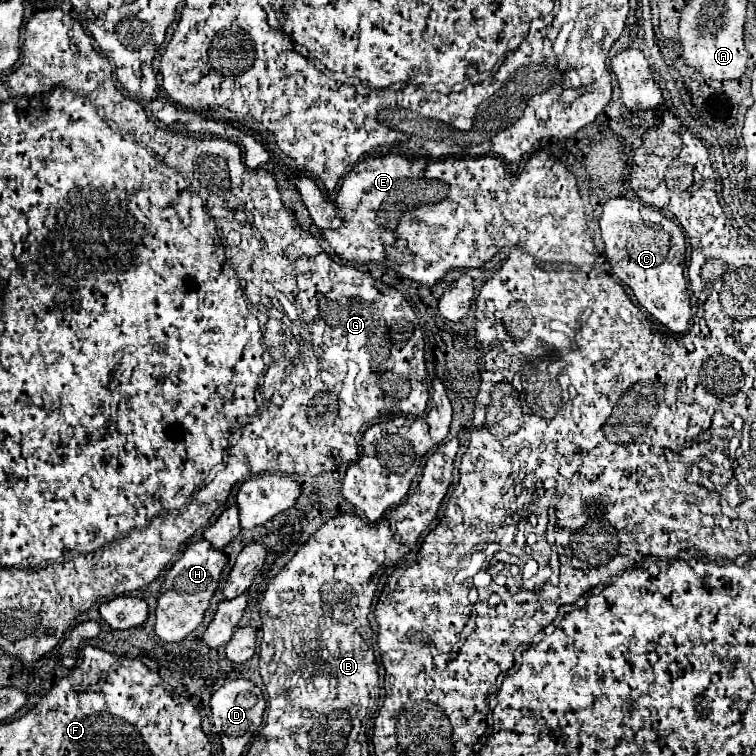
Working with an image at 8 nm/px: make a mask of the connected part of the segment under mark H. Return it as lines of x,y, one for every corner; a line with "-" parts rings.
198,540
186,546
182,556
170,566
162,580
162,592
154,612
154,632
164,642
184,640
200,622
218,588
218,578
226,564
226,556
214,550
208,540

